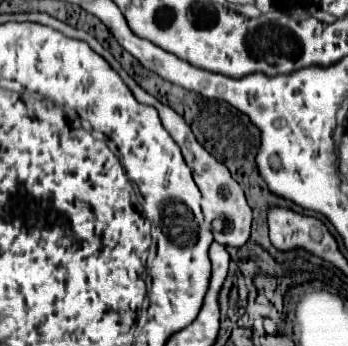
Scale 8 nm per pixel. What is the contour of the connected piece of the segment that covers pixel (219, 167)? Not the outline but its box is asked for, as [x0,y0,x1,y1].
[105,56,251,248]

